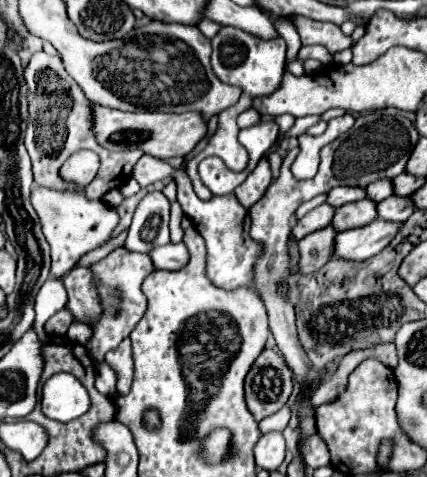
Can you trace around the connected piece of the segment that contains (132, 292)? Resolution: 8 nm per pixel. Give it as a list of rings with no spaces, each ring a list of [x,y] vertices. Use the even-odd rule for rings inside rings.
[[[124,247],[114,249],[108,257],[104,257],[102,261],[98,261],[92,267],[92,273],[96,275],[98,283],[102,285],[102,303],[104,303],[104,319],[100,319],[100,323],[96,323],[96,331],[90,339],[90,343],[86,345],[90,357],[96,363],[104,361],[104,355],[108,351],[112,351],[114,347],[120,345],[122,339],[126,339],[132,329],[136,327],[136,323],[142,319],[144,311],[146,311],[146,295],[142,293],[142,281],[146,279],[148,273],[154,271],[152,261],[148,259],[148,255],[144,253],[128,253]]]

